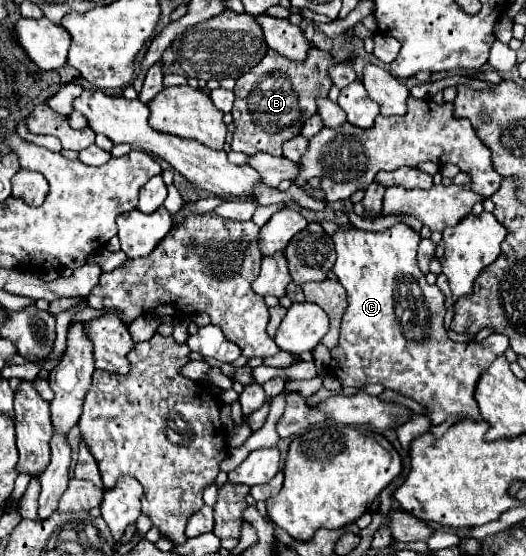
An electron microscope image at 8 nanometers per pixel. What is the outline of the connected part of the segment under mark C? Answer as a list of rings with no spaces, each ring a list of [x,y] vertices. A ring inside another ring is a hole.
[[[396,224],[384,232],[346,230],[334,234],[336,262],[332,272],[346,290],[346,310],[342,316],[340,344],[332,350],[330,372],[342,386],[364,386],[368,382],[382,384],[400,392],[426,408],[434,424],[448,416],[482,420],[474,392],[480,372],[508,348],[504,334],[490,334],[478,344],[452,342],[444,328],[446,296],[438,286],[426,282],[418,266],[416,252],[420,244],[418,232],[406,224]],[[410,304],[424,304],[430,314],[430,332],[426,342],[406,340],[396,310],[410,310]]]

